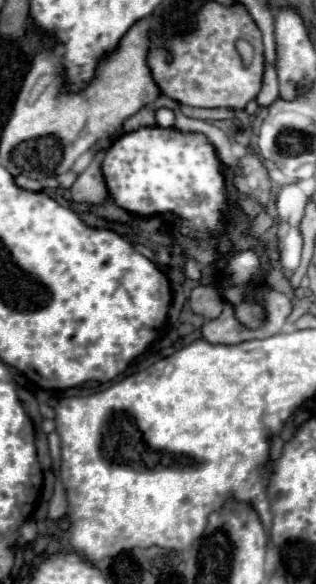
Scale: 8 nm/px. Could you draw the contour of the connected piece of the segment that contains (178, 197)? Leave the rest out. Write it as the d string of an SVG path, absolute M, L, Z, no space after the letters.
M142 127L134 133L126 133L112 143L108 155L102 163L106 177L108 193L118 207L138 213L138 215L156 215L156 213L176 213L182 217L180 231L190 237L208 237L210 233L220 233L220 215L226 211L226 187L224 175L220 171L220 159L214 145L204 135L182 133L178 129L162 127Z

